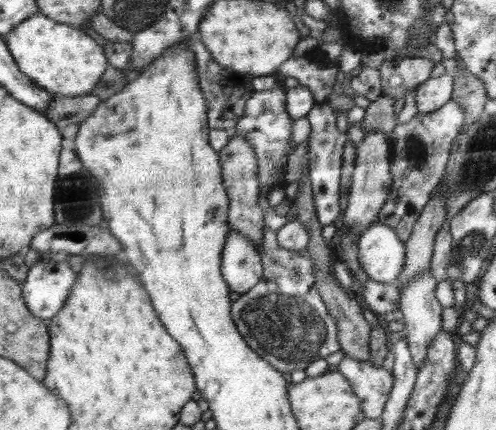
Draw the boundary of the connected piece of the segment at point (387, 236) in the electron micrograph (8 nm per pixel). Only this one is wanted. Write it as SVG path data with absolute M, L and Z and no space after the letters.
M377 221L373 222L368 230L360 235L357 246L358 261L370 279L382 283L396 282L397 275L404 270L405 255L407 254L407 245L400 239L396 229Z

